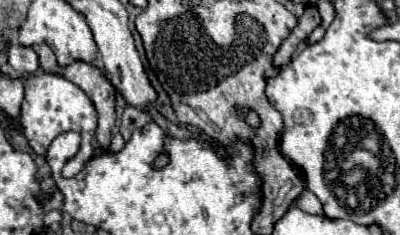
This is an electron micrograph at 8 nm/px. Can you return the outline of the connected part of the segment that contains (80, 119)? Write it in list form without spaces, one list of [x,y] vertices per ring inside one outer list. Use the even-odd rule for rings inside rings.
[[[42,74],[42,76],[30,76],[24,86],[24,100],[22,100],[22,128],[28,138],[28,144],[38,156],[46,156],[48,146],[52,140],[68,130],[74,130],[82,136],[78,160],[86,162],[90,156],[94,156],[94,132],[96,132],[96,108],[88,94],[76,86],[74,82],[66,80],[60,74]]]

